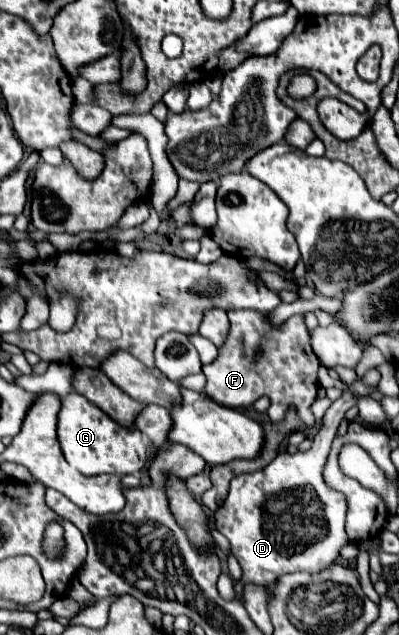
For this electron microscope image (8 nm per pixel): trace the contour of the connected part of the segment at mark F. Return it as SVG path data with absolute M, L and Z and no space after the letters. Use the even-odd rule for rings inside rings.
M230 311L228 313L230 319L230 335L224 343L224 347L220 347L220 355L214 363L206 365L202 371L206 375L206 395L212 397L214 401L222 403L222 405L230 405L230 407L248 407L254 401L258 401L262 395L270 397L272 405L268 409L268 417L270 421L282 421L288 405L296 405L298 413L304 417L304 423L308 427L314 425L314 415L310 413L310 405L316 399L316 391L318 391L318 369L320 369L320 361L312 351L310 345L310 331L306 329L304 323L304 315L292 315L290 319L286 319L280 325L274 325L268 319L268 313L254 313L254 311Z

